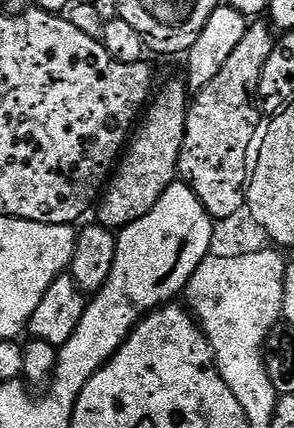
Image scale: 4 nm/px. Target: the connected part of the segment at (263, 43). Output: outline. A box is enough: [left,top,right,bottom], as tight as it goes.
[177,20,274,220]

